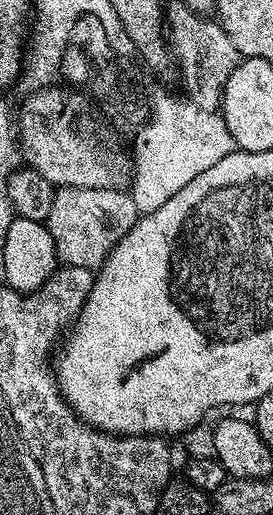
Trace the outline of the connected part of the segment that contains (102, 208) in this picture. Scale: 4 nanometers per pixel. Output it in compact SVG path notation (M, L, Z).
M55 188L55 197L46 218L46 226L53 238L56 257L66 266L81 266L98 270L107 260L108 254L129 234L141 213L133 202L130 191L118 188Z

